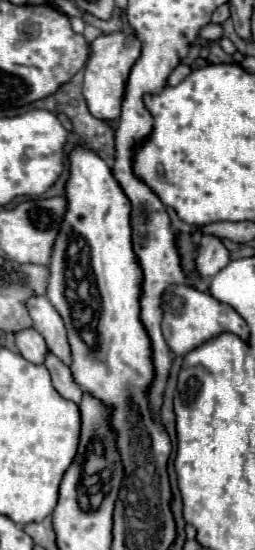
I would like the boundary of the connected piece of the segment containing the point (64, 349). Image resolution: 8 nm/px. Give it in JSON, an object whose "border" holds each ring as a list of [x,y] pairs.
{"border":[[[38,296],[38,298],[30,298],[30,302],[26,306],[34,320],[34,330],[38,330],[44,336],[48,350],[54,356],[58,356],[66,366],[70,366],[72,352],[70,352],[70,344],[68,344],[68,334],[66,334],[60,314],[54,310],[50,300],[46,296]]]}

